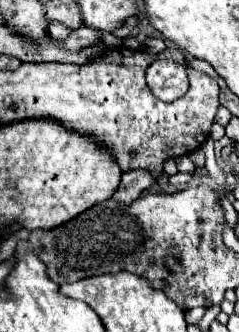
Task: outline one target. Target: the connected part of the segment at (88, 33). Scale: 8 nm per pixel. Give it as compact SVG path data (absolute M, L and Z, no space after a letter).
M82 26L78 30L72 30L70 36L64 42L60 42L60 44L66 46L66 48L70 48L70 50L78 50L78 48L94 46L98 42L102 42L102 32L100 30L94 30L94 28Z

